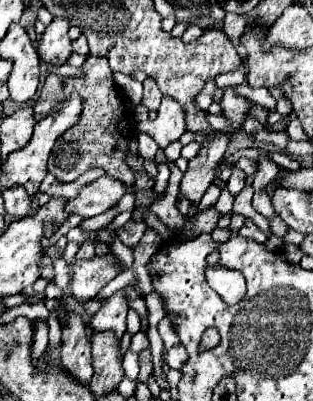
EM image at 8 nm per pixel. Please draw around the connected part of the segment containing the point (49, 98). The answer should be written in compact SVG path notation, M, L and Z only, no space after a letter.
M88 56L82 64L82 76L72 76L66 80L56 80L54 74L50 74L44 80L44 86L40 90L40 98L34 102L34 114L46 116L50 108L58 106L62 98L68 98L72 92L78 92L82 96L82 114L80 122L76 122L58 142L54 144L54 150L50 152L48 160L48 172L52 172L60 182L74 182L78 176L92 168L104 168L108 176L122 180L128 186L128 192L132 192L134 184L134 172L130 166L126 166L126 154L130 148L130 134L134 130L134 120L126 112L126 96L120 92L118 84L114 82L112 70L102 56Z

